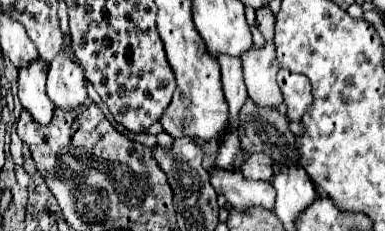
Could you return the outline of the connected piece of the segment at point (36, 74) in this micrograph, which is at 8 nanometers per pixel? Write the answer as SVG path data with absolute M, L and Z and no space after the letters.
M34 59L28 65L18 69L18 97L20 103L34 121L46 125L52 119L54 105L46 95L46 77L50 71L50 63L44 59Z

